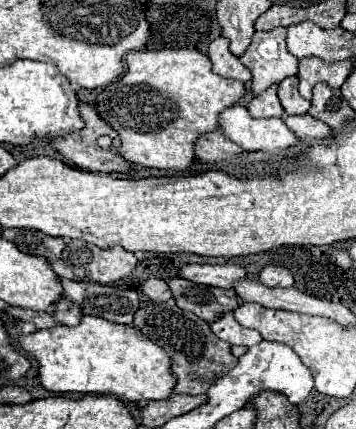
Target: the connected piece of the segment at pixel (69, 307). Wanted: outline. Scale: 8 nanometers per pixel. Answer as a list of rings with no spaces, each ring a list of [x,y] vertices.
[[[62,298],[62,302],[56,304],[56,312],[52,316],[62,324],[76,326],[76,324],[80,324],[80,318],[84,316],[84,312],[82,312],[82,308],[78,308],[72,302],[68,302],[66,298]]]

